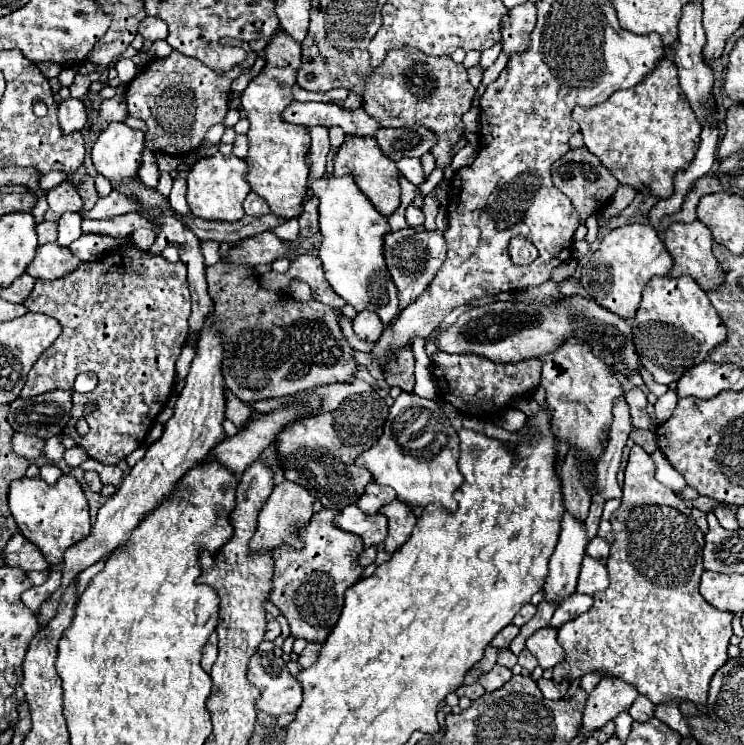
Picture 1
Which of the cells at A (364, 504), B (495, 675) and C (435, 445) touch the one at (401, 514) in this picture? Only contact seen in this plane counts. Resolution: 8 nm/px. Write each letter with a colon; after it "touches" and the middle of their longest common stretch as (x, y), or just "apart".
A: touches (386, 504)
B: apart
C: touches (404, 502)

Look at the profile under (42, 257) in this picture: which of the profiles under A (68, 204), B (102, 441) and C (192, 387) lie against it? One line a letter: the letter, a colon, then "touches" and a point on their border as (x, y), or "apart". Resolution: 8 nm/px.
A: apart
B: touches (61, 276)
C: apart

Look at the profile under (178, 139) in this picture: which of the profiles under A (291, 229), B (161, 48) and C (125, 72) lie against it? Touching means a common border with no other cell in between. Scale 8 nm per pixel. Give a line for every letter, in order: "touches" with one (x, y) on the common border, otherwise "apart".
A: apart
B: touches (162, 57)
C: touches (134, 77)

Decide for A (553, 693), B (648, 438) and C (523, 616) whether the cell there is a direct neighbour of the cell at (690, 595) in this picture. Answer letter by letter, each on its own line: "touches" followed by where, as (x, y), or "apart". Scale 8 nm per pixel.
A: touches (558, 683)
B: touches (642, 448)
C: apart

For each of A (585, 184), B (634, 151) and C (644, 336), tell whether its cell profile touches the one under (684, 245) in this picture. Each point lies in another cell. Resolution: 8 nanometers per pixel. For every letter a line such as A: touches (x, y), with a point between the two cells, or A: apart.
A: apart
B: apart
C: touches (689, 277)

